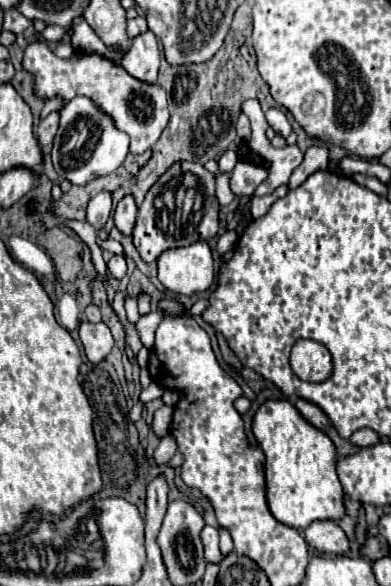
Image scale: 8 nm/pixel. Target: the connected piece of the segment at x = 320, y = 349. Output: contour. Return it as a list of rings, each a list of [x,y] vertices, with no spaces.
[[[298,339],[290,353],[290,367],[302,381],[322,383],[332,375],[332,355],[318,341]]]

